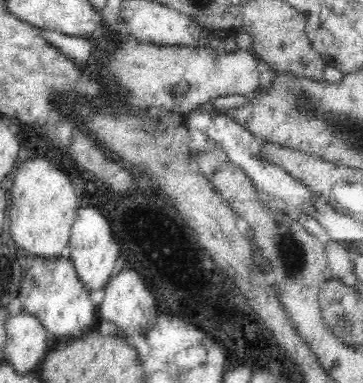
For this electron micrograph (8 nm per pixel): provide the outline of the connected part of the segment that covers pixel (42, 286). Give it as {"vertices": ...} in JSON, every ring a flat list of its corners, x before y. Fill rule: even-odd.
{"vertices":[[66,254,53,261,36,257,30,270,23,276,18,297,25,314,35,316,42,327,58,340,82,336,90,326,97,326,97,308,90,302,90,295]]}

